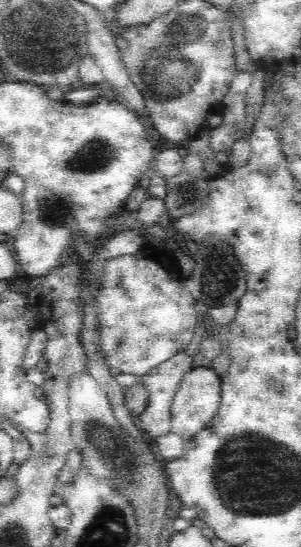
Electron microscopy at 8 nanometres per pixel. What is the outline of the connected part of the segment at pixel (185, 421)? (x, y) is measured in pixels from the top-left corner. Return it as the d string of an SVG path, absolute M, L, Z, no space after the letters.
M197 366L187 370L171 400L170 431L181 435L189 443L189 438L194 437L199 431L208 430L210 422L219 410L221 392L220 376L212 368Z

